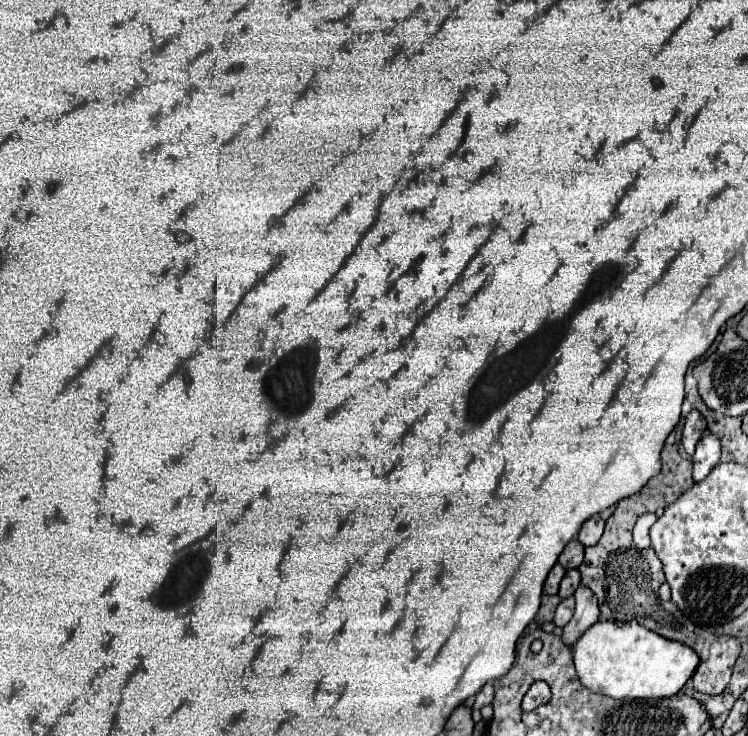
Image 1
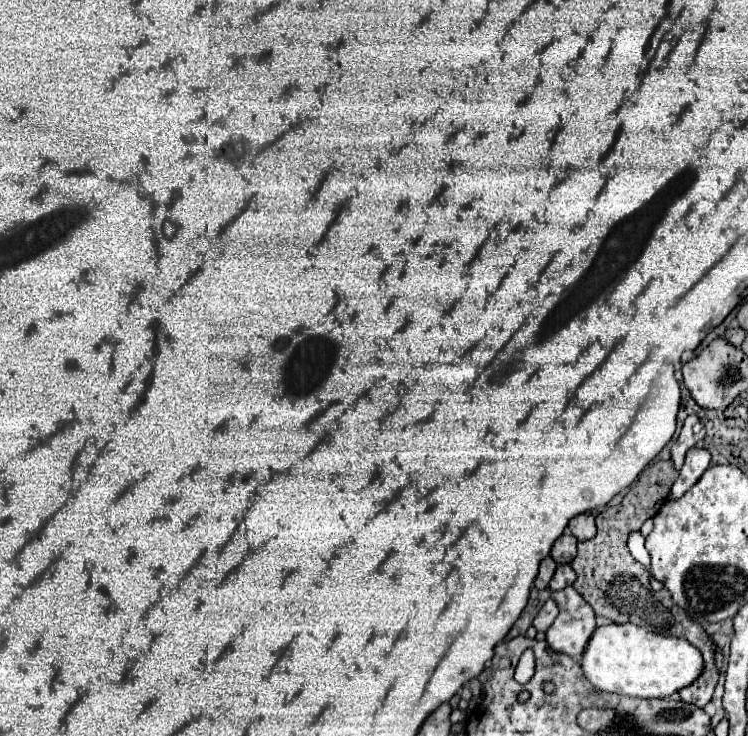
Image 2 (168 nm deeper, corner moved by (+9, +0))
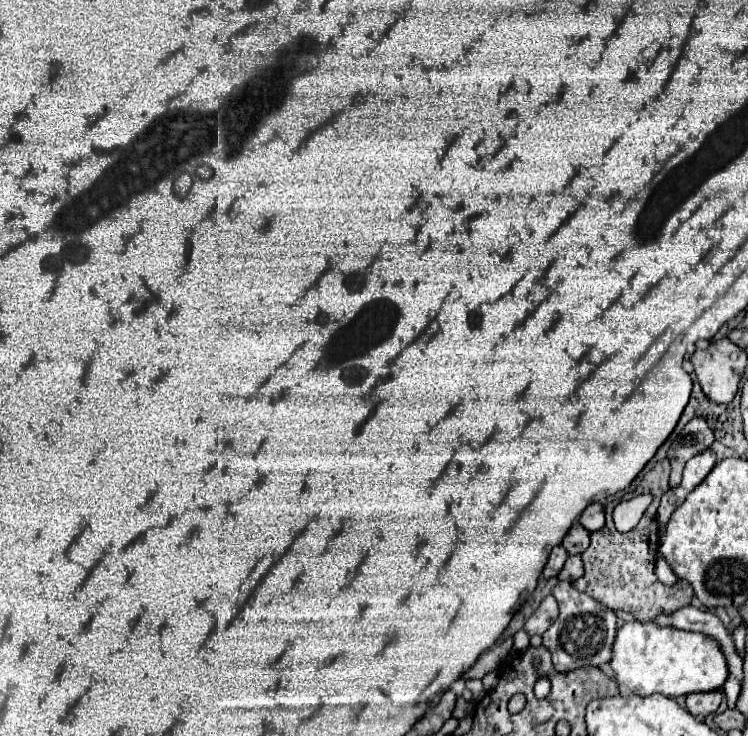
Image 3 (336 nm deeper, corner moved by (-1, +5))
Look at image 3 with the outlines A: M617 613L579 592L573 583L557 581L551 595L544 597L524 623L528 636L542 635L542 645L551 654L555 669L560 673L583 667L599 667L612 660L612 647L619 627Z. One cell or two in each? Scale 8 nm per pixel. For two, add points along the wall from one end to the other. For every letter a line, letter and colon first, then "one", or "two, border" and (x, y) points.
A: two, border (551, 594), (557, 601), (558, 613), (543, 632), (543, 635)

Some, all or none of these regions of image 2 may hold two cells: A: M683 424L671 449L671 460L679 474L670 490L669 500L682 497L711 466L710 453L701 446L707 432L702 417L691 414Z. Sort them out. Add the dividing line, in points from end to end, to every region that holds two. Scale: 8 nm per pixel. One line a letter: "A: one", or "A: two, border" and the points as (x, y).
A: two, border (700, 446), (694, 445), (685, 454), (680, 469)

